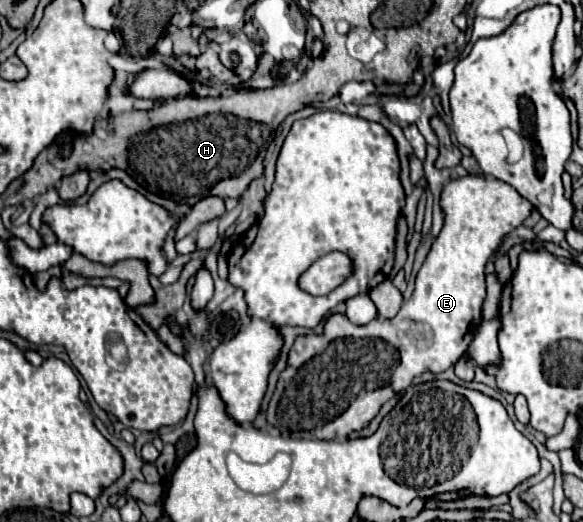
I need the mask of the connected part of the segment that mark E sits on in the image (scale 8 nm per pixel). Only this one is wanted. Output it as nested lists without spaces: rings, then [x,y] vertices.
[[[467,174],[451,180],[443,188],[441,210],[445,214],[443,230],[433,240],[431,250],[417,274],[413,296],[401,306],[397,316],[373,318],[373,322],[357,326],[349,322],[345,314],[335,312],[327,318],[323,334],[305,334],[295,338],[295,344],[287,356],[287,368],[279,374],[281,382],[277,382],[277,390],[267,408],[267,422],[275,426],[283,438],[343,440],[351,432],[367,426],[383,402],[393,398],[397,392],[407,390],[413,376],[419,376],[425,370],[439,374],[465,354],[481,322],[481,304],[485,298],[485,264],[501,244],[501,238],[521,226],[525,218],[529,218],[533,206],[507,182],[487,178],[483,174]]]

